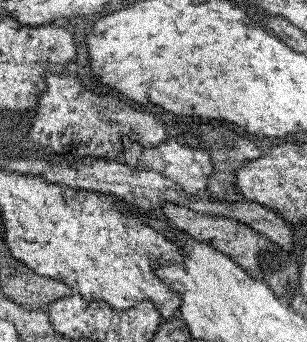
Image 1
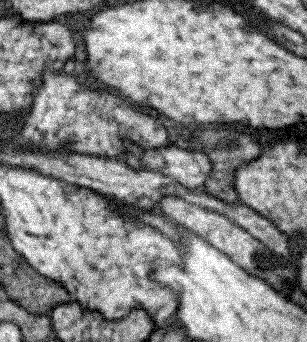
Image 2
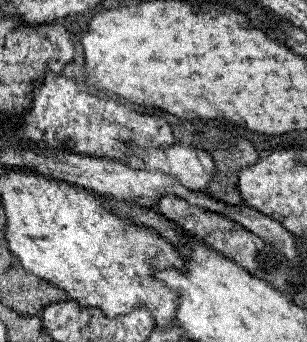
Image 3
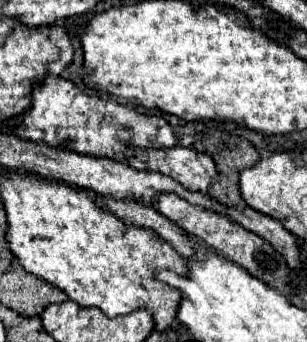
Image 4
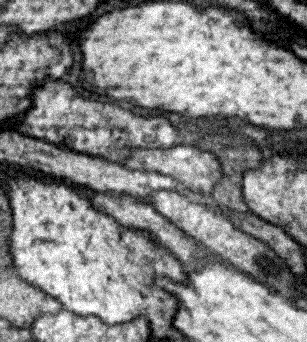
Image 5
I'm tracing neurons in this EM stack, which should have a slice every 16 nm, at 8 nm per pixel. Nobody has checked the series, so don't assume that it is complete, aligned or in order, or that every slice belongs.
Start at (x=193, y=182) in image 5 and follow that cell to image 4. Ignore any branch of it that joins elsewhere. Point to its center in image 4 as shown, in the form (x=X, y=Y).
(x=195, y=170)

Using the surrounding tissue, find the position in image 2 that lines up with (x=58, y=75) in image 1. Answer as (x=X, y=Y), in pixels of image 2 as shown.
(x=56, y=71)

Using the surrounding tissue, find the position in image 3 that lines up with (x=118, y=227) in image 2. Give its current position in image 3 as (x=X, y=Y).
(x=115, y=224)

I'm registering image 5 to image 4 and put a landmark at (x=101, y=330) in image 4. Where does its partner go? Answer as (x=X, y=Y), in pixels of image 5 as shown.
(x=100, y=338)

